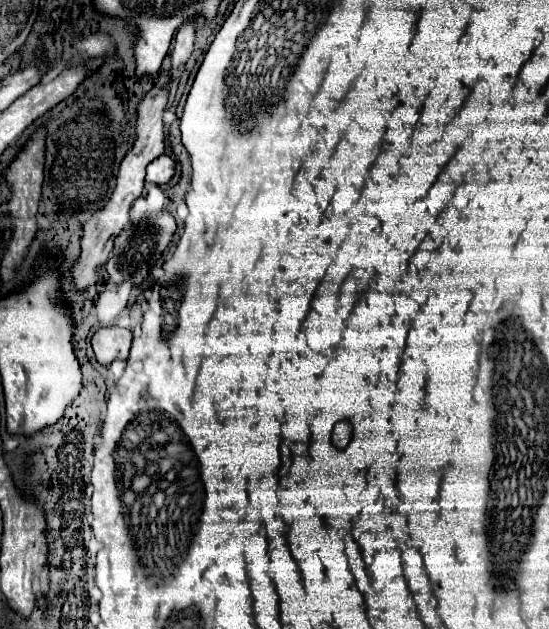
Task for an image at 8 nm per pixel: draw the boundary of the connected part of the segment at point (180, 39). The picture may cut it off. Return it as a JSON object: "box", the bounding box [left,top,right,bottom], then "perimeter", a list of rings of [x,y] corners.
{"box":[171,21,195,71],"perimeter":[[[189,21],[183,25],[183,29],[177,31],[177,37],[175,37],[175,47],[171,53],[171,63],[173,63],[175,71],[183,69],[185,61],[193,53],[193,43],[195,43],[195,25],[193,25],[193,21]]]}

